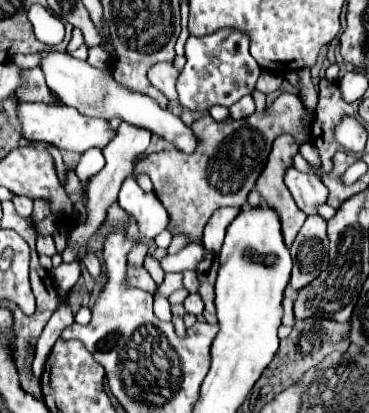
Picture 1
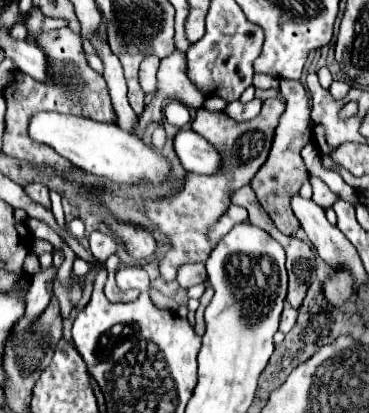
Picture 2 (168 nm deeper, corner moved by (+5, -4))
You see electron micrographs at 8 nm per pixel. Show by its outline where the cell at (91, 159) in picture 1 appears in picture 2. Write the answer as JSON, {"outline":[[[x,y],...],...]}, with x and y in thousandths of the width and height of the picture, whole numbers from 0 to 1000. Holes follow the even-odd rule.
{"outline":[[[70,530],[70,545],[81,554],[81,564],[98,574],[98,579],[125,579],[136,584],[157,608],[168,608],[168,579],[157,574],[152,559],[141,559],[119,535],[103,535],[103,530]]]}

